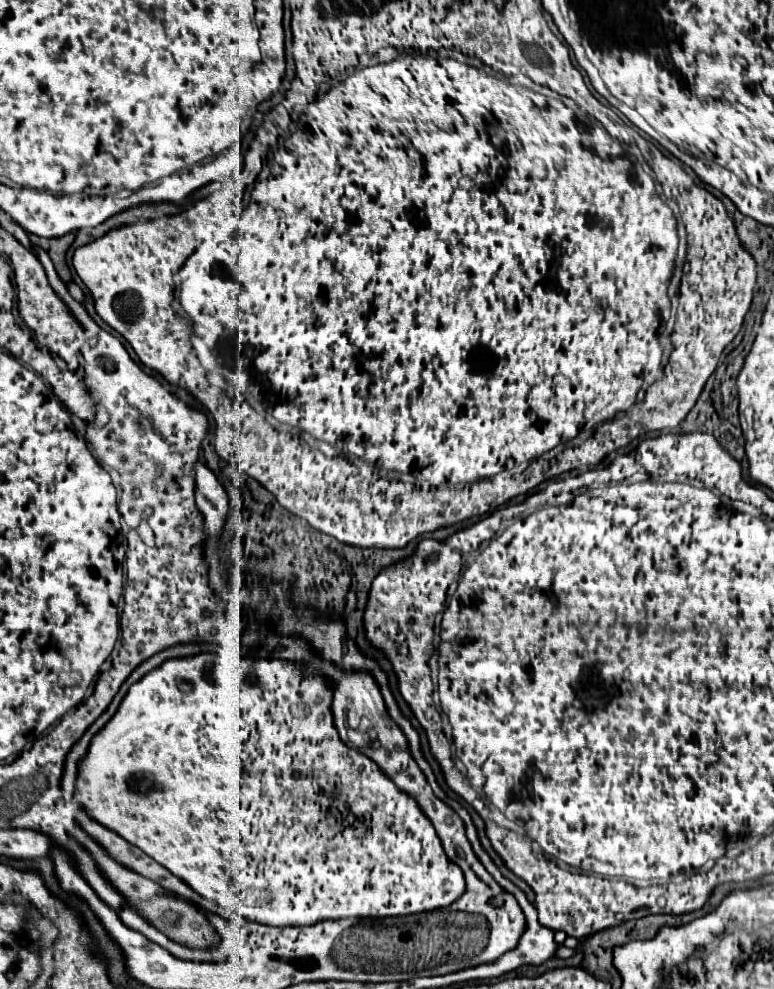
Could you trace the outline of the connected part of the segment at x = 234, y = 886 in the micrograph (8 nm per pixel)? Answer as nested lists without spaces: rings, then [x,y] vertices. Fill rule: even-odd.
[[[207,652],[203,654],[203,662],[195,666],[195,658],[169,658],[149,674],[145,674],[123,698],[119,710],[115,716],[93,736],[91,746],[85,754],[85,758],[77,764],[77,780],[75,780],[75,802],[81,804],[81,808],[99,822],[101,826],[117,832],[121,838],[131,842],[143,852],[149,852],[149,856],[159,862],[165,868],[171,868],[171,874],[181,878],[187,886],[191,886],[195,892],[199,892],[203,898],[217,902],[221,908],[233,910],[239,916],[259,922],[265,926],[309,926],[323,920],[341,920],[341,918],[387,918],[387,916],[407,916],[407,914],[419,914],[435,908],[443,908],[453,904],[465,894],[465,876],[463,870],[451,862],[441,846],[441,840],[431,826],[431,820],[423,814],[417,800],[403,792],[371,758],[367,758],[363,752],[349,748],[335,728],[333,718],[333,696],[335,696],[335,682],[319,672],[309,672],[307,662],[291,662],[285,658],[253,658],[247,656],[245,664],[241,666],[239,674],[229,678],[229,674],[213,674],[207,678]],[[333,784],[341,786],[343,800],[351,804],[353,812],[359,818],[365,818],[369,822],[371,818],[371,830],[359,826],[353,822],[353,818],[347,818],[343,822],[341,832],[335,832],[329,828],[325,820],[325,810],[333,808],[335,812],[343,812],[343,806],[329,804],[323,796],[319,796],[319,790],[327,790]]]

